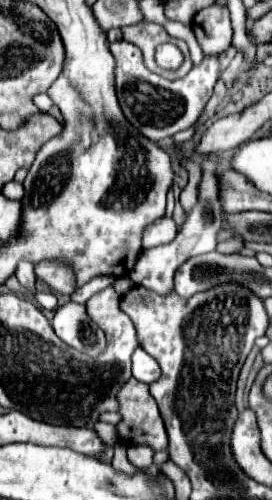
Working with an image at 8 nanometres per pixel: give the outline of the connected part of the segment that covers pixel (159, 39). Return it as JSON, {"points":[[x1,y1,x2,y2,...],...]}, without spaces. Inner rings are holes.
{"points":[[136,23,136,25,122,27,122,39,128,41,128,43,134,43,136,47,140,47,142,53,144,53,146,67,152,73,160,75,160,77,180,79,180,77,184,77,192,69,192,59,190,59,190,53,188,53,188,45,182,39,170,37,162,25,156,25,156,23],[160,43,174,43,174,45,180,47,180,51,184,53,184,65,180,69,176,69,176,71,164,71,164,69,160,69,154,63,154,49]]}

